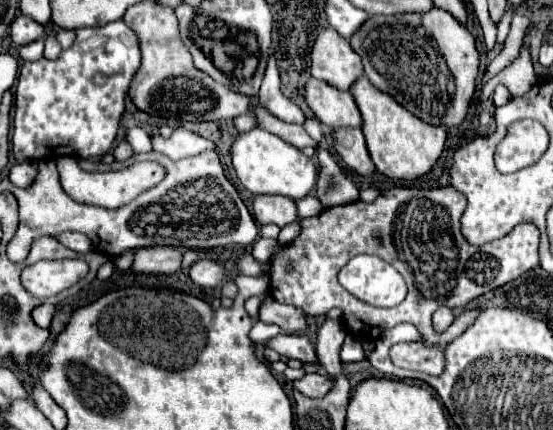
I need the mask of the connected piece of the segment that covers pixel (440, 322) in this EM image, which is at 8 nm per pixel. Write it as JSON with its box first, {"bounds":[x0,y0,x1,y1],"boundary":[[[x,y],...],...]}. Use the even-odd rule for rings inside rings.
{"bounds":[433,306,453,332],"boundary":[[[441,306],[435,314],[433,314],[433,330],[435,332],[443,332],[451,326],[453,322],[453,312],[447,306]]]}

